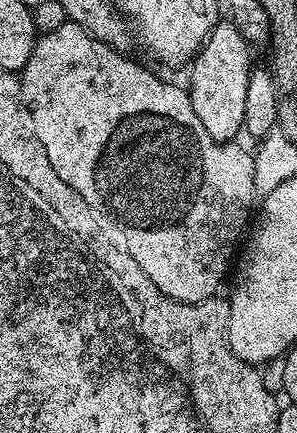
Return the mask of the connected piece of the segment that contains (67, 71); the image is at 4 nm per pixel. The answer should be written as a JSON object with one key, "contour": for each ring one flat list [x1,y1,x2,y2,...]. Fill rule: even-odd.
{"contour":[[68,21,65,25,61,25,61,29,53,29,53,33,45,33,36,38,33,53,29,53,29,61,25,61,22,71,18,72,19,101,23,104,31,130,34,131,37,141,41,141,45,149,45,157,49,157,49,165,53,165,57,177,61,177,61,181,65,181,69,189,81,193,83,200,92,209,100,211,102,215,108,215,115,222,124,247,129,249,133,261,137,261,137,265,145,269,149,281,153,281,153,285,157,285,157,289,161,289,161,293,165,293,165,297,173,301,200,303,212,298,218,292,215,290,218,289,219,282,226,277,227,270,229,270,228,275,232,270,231,258,233,260,236,258,237,248,248,230,249,220,257,203,253,181,255,156,250,150,247,152,239,141,216,143,213,137,209,137,205,125,201,125,197,113,193,113,193,101,184,88,182,91,177,84,158,79,149,68,142,67,141,64,127,58,131,57,124,52,114,51,109,45,85,33,81,25]]}

